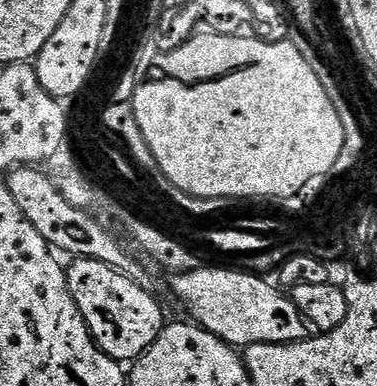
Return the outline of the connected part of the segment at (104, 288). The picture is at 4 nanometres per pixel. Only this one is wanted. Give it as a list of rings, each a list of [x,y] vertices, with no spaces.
[[[78,258],[68,267],[69,291],[98,348],[122,364],[132,363],[161,335],[167,317],[136,277],[99,260]]]

